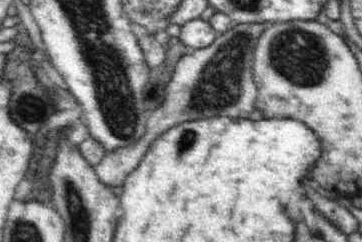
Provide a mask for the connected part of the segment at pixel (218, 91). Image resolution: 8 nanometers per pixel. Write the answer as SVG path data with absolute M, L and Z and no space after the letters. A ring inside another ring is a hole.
M236 23L230 30L220 33L211 46L197 49L187 56L183 55L175 64L162 104L157 110L146 112L147 120L142 137L133 146L110 152L99 164L93 166L99 182L111 188L123 186L126 176L137 168L141 158L152 148L154 140L165 130L181 122L193 122L213 116L249 118L258 95L252 72L253 55L263 31L264 24Z

